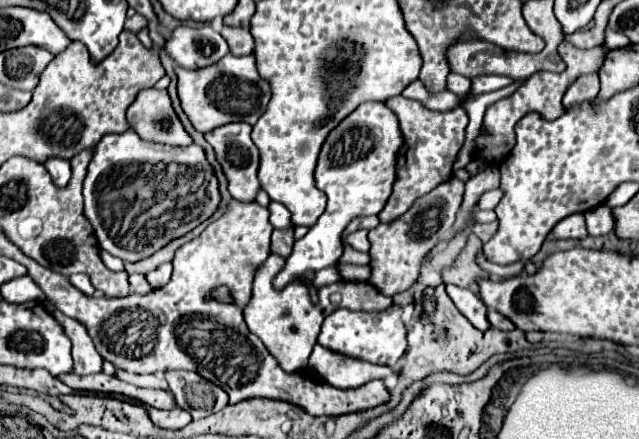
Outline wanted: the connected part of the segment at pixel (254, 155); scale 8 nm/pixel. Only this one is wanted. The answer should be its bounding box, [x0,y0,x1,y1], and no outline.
[206,122,260,202]

